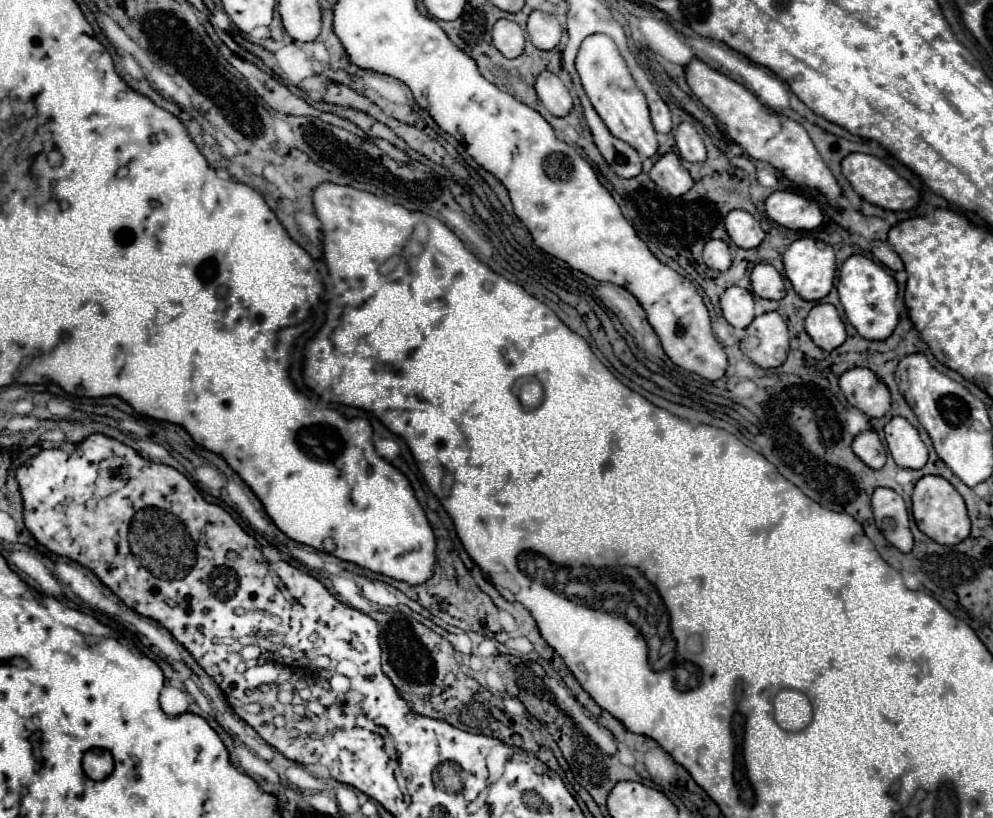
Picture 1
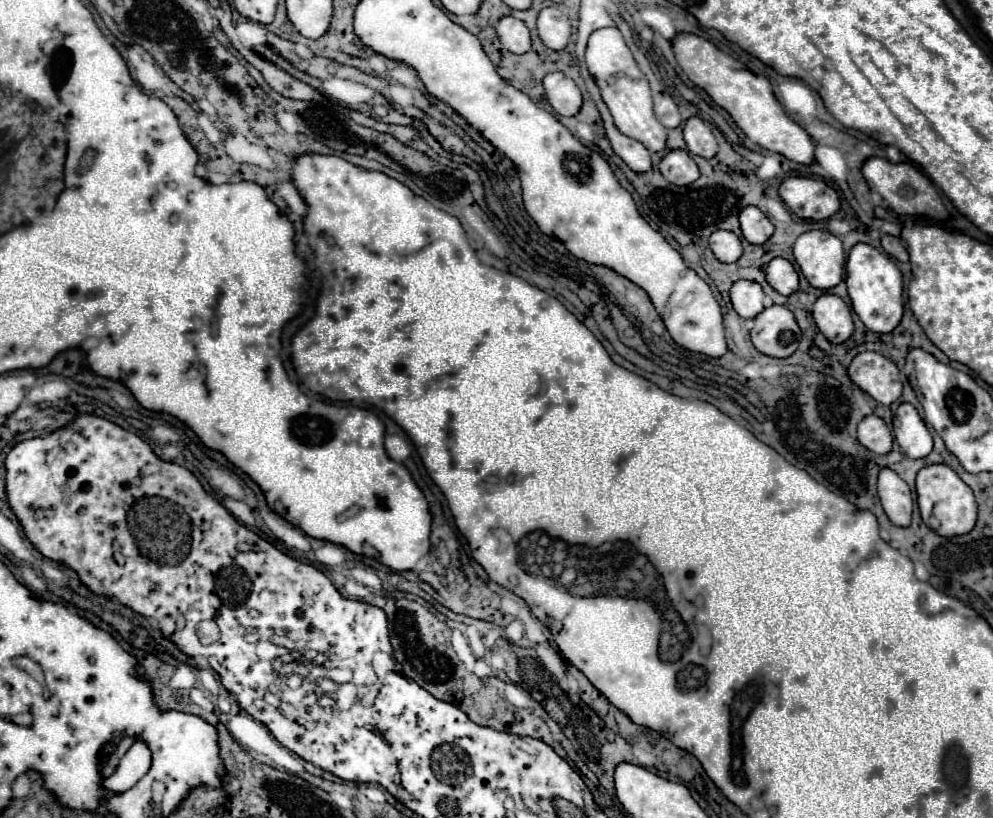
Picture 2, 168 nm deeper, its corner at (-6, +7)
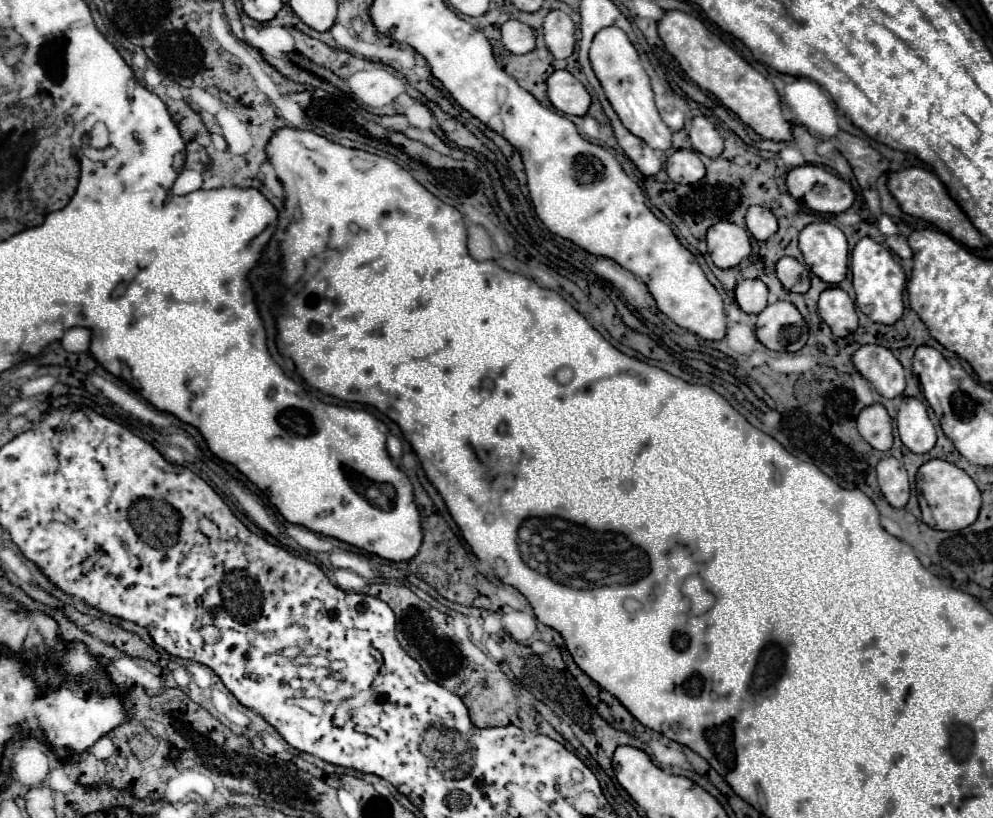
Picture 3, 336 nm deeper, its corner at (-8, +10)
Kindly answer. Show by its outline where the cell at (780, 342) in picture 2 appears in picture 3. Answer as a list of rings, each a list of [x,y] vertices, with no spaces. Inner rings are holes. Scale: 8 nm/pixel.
[[[789,301],[767,305],[757,317],[757,339],[767,349],[795,353],[807,343],[807,323]]]

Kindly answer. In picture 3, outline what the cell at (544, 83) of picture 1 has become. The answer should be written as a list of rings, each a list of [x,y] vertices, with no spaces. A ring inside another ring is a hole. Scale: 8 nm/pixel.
[[[555,71],[547,79],[547,87],[549,87],[547,91],[549,101],[561,113],[565,115],[585,115],[587,113],[591,105],[591,97],[587,89],[583,87],[583,83],[577,81],[569,71]]]

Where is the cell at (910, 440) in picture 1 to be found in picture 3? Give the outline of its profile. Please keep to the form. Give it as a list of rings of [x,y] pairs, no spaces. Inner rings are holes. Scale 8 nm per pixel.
[[[905,397],[901,401],[899,413],[897,413],[897,429],[899,429],[899,437],[901,437],[903,445],[913,453],[929,453],[935,445],[935,427],[929,421],[925,405],[915,397]]]

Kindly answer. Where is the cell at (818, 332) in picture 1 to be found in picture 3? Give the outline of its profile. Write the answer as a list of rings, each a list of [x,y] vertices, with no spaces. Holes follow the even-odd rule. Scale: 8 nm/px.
[[[829,287],[821,293],[819,315],[837,337],[847,337],[859,325],[851,297],[839,287]]]

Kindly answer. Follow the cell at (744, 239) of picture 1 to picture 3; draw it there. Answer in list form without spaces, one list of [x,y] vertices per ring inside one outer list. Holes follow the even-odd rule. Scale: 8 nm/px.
[[[751,205],[747,209],[745,223],[747,223],[749,233],[757,241],[765,241],[767,237],[771,237],[777,231],[777,219],[775,219],[775,215],[769,209],[761,207],[761,205]]]

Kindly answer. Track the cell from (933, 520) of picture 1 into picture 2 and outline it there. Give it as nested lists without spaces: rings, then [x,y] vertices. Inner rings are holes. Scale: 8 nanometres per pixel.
[[[925,466],[917,474],[917,504],[923,522],[941,536],[959,536],[973,530],[977,520],[977,502],[973,490],[947,466]]]

